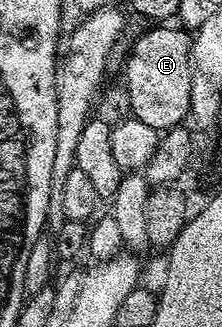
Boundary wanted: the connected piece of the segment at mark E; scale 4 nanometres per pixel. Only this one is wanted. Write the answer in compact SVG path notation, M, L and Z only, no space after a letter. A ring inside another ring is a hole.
M153 25L138 37L123 79L131 97L132 118L151 125L158 133L182 126L191 115L193 41L188 30L165 26L169 25Z

